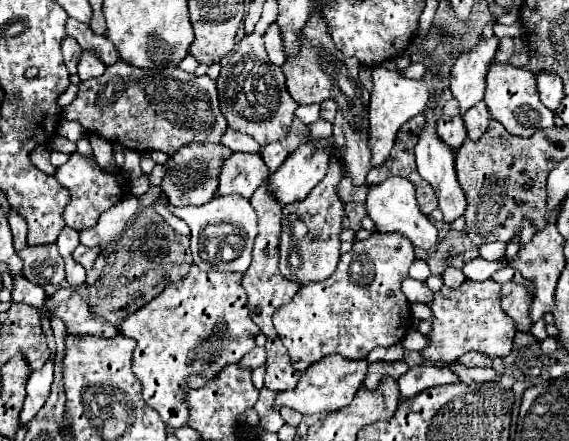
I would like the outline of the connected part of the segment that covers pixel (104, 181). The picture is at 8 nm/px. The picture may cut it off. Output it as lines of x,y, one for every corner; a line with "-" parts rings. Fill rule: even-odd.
78,151
70,153
70,159
56,169
54,179
58,179
58,183
70,191
70,203
64,209
64,221
68,227
76,231
94,227
104,211
108,211
114,203
120,203
126,197
126,189
128,189
126,177
120,171
114,173
100,171
96,159
80,155

